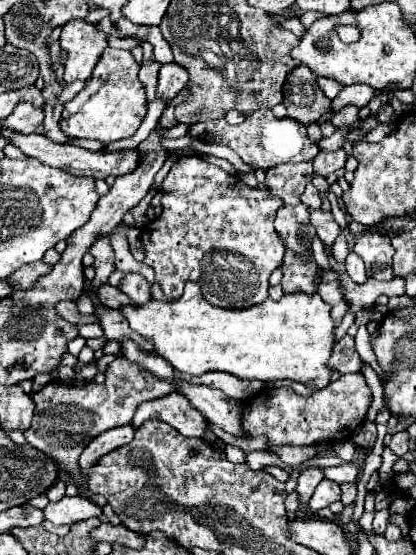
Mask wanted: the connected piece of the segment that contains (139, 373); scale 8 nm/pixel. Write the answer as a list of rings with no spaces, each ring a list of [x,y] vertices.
[[[119,356],[107,366],[103,384],[53,380],[43,390],[35,392],[35,416],[31,428],[23,432],[23,436],[31,446],[53,458],[53,462],[57,462],[57,466],[61,466],[61,470],[78,485],[79,492],[85,494],[82,488],[83,472],[79,472],[77,464],[83,448],[101,432],[129,424],[141,402],[167,396],[169,392],[175,392],[173,382],[161,380],[137,364],[131,364],[127,358]]]

